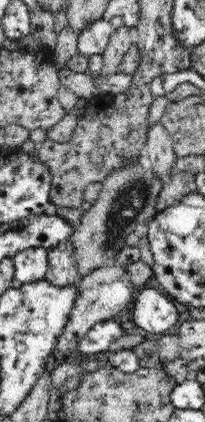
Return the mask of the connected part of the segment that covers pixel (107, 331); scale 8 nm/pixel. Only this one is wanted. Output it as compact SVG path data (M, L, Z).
M116 318L96 323L80 341L77 351L92 355L105 352L112 343L125 335L125 326L117 323Z

